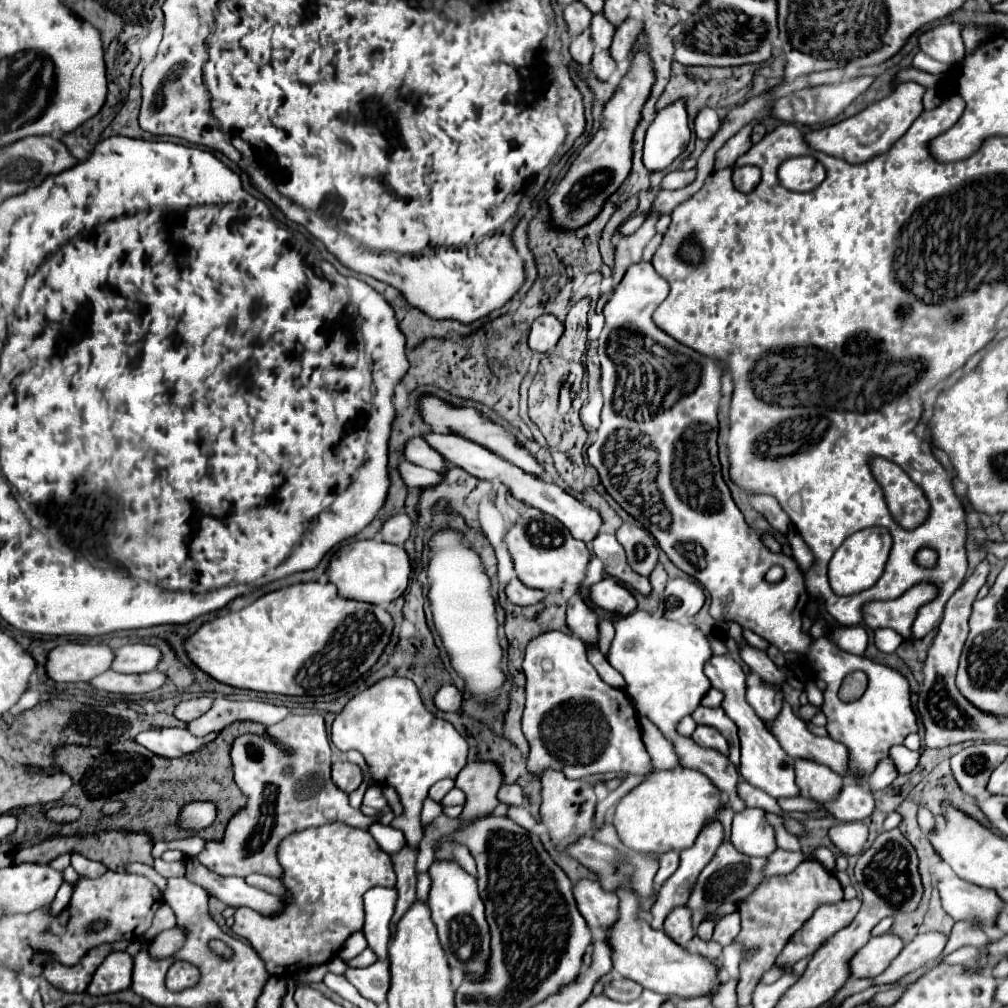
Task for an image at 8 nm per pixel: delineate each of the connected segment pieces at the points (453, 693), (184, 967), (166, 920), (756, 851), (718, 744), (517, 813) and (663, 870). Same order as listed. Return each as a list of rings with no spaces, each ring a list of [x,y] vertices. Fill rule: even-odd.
[[[442,685],[440,691],[434,695],[434,705],[440,711],[458,711],[462,701],[462,693],[454,685]]]
[[[174,961],[172,967],[168,969],[168,979],[166,985],[170,991],[184,991],[188,987],[194,987],[200,979],[200,973],[194,971],[194,965],[188,961]]]
[[[164,903],[164,905],[156,911],[154,923],[152,923],[152,927],[144,933],[144,939],[146,939],[146,941],[152,941],[158,933],[162,933],[164,929],[170,929],[172,925],[176,925],[176,915],[174,915],[174,911]]]
[[[744,809],[732,821],[732,845],[750,857],[768,857],[776,849],[774,831],[764,821],[762,809]]]
[[[698,725],[692,739],[700,745],[700,747],[708,747],[708,749],[716,749],[722,755],[728,755],[728,743],[722,737],[720,731],[716,731],[714,727],[708,725]]]
[[[510,806],[508,817],[518,825],[522,825],[524,829],[532,829],[532,827],[530,827],[530,823],[534,821],[534,817],[532,817],[532,815],[530,815],[530,813],[521,806]],[[512,807],[514,807],[514,809],[512,809]]]
[[[668,851],[668,853],[662,853],[660,855],[660,869],[654,877],[654,889],[658,891],[660,885],[678,869],[678,851]]]

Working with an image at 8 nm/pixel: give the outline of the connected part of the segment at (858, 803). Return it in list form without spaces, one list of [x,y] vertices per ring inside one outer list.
[[[846,783],[840,795],[824,805],[838,821],[862,821],[874,811],[872,791],[858,783]]]

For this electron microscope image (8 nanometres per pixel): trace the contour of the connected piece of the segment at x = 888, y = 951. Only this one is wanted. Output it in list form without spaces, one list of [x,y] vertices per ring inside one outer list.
[[[884,933],[880,937],[872,937],[856,955],[850,959],[850,975],[852,977],[878,977],[890,961],[902,951],[904,943],[894,933]]]

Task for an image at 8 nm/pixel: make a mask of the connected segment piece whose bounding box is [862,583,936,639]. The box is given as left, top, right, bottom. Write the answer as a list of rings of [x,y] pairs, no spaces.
[[[922,583],[922,585],[908,589],[908,593],[904,593],[898,599],[864,603],[864,607],[862,607],[864,623],[872,629],[890,627],[906,639],[910,635],[910,625],[916,617],[918,607],[928,603],[934,597],[936,597],[936,587]]]

